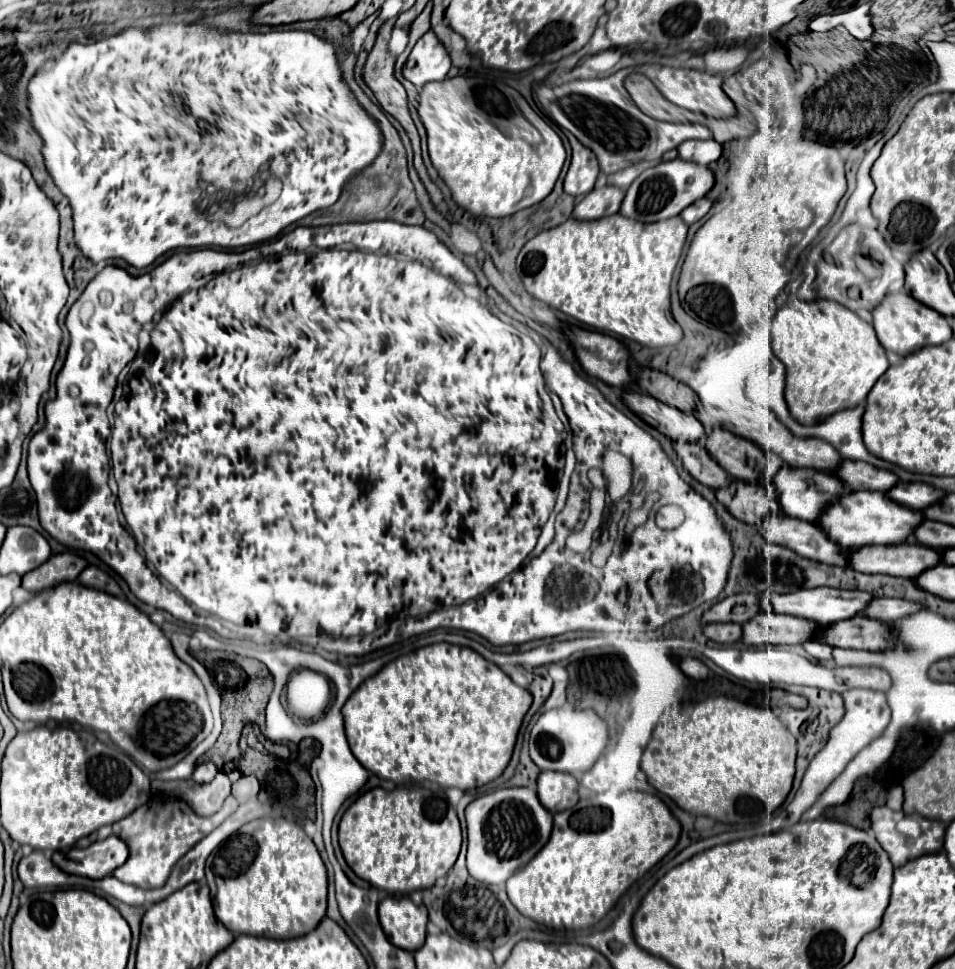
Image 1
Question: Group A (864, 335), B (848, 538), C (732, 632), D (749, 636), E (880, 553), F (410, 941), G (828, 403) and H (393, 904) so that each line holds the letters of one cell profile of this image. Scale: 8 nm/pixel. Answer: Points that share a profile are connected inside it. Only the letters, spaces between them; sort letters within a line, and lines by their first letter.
A G
B
C
D
E
F H

